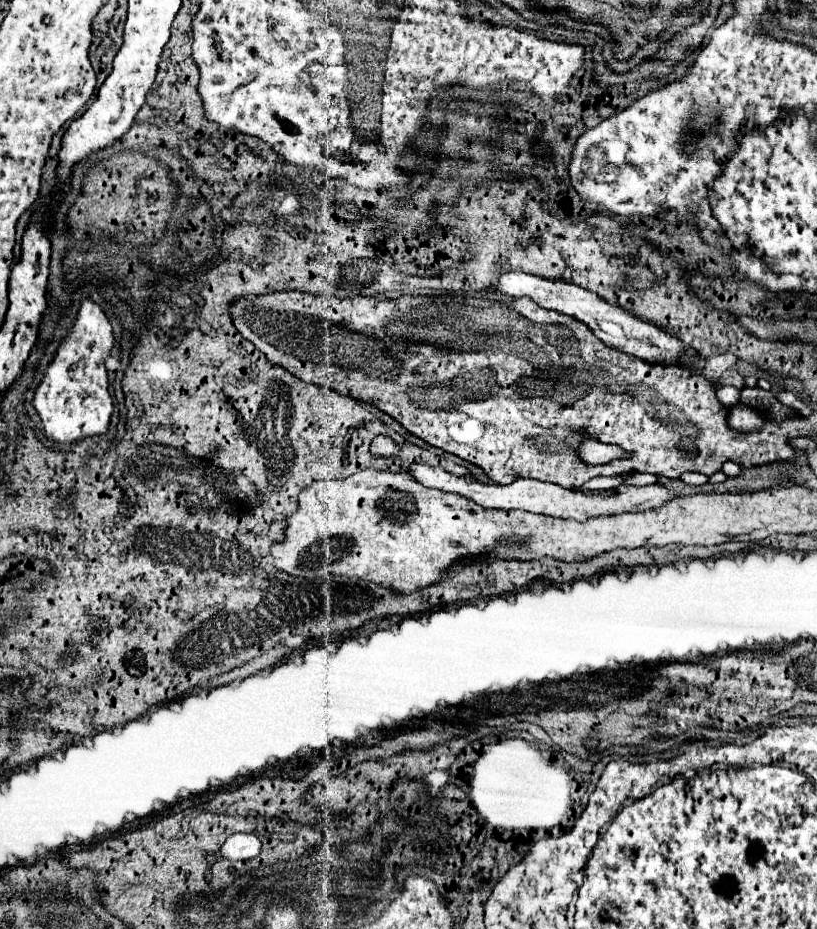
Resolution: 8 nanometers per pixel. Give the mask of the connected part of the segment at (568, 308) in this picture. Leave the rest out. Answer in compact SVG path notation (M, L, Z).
M516 269L516 271L504 273L498 281L494 281L492 289L500 291L504 295L510 295L510 297L530 297L532 301L536 301L544 309L552 309L552 311L570 315L570 317L586 323L592 329L592 333L598 339L602 339L606 345L620 349L628 355L636 355L636 357L642 357L646 361L678 361L684 353L688 353L692 359L696 359L696 351L690 349L688 345L684 345L680 339L668 335L666 331L660 331L656 325L650 325L646 321L636 319L634 315L630 315L622 307L610 305L602 297L598 297L596 293L580 289L578 285L564 283L564 281L538 279L536 275L528 275L528 273Z

